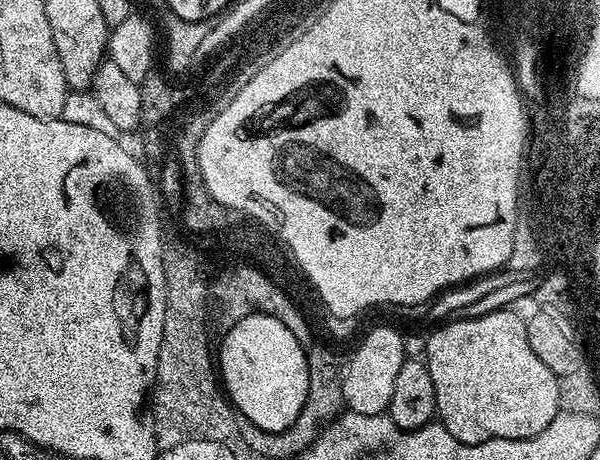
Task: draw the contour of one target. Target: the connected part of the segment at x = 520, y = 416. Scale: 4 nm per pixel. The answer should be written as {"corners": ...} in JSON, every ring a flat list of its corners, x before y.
{"corners":[[504,310,483,314,482,317,453,318,440,326,434,327,433,330,433,333,428,333,423,359,427,370,431,370,431,382,435,382,435,402,437,403,439,422,459,442,464,444,482,444,484,440,494,440,495,438,526,440,543,430,547,430,547,426,551,426,551,422,555,419,557,413,562,411,562,381,551,370,547,370,547,366,543,366,543,361,537,357,535,350,531,350,531,342,527,342,525,320,521,316,516,316,510,310]]}

